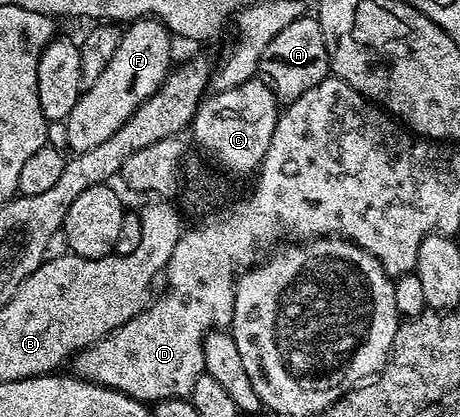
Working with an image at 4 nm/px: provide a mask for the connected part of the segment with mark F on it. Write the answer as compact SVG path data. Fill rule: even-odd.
M138 19L122 32L121 42L115 47L107 67L88 82L75 107L71 107L71 115L64 119L63 141L70 145L74 154L87 152L111 139L111 135L115 135L115 131L119 131L119 127L123 127L135 110L161 86L171 68L169 40L169 30L156 19Z

